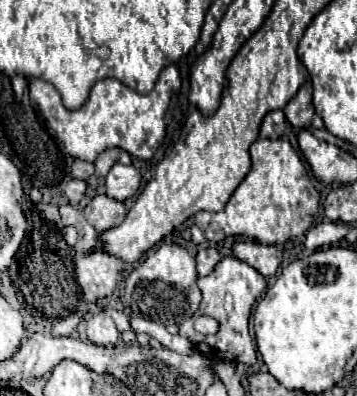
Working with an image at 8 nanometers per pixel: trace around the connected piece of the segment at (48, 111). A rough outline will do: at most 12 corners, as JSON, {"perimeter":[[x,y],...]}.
{"perimeter":[[169,64],[149,94],[95,82],[79,110],[29,80],[51,134],[73,158],[113,146],[149,160],[181,88]]}

